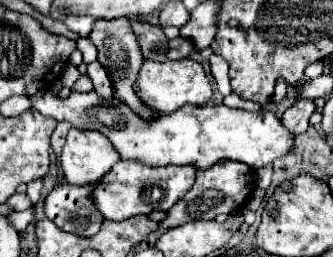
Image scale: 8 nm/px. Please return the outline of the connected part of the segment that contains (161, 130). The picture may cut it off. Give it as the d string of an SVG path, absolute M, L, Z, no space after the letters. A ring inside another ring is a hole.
M41 91L41 95L31 97L31 105L45 117L67 121L73 129L101 131L117 149L121 159L139 161L147 167L195 165L197 169L209 169L221 159L233 159L259 169L287 155L293 145L293 135L283 127L275 113L267 109L253 113L231 109L227 105L203 105L179 107L179 111L173 111L171 115L155 115L145 119L131 111L131 107L127 109L119 99L99 99L95 91L69 93L65 99L51 91Z

